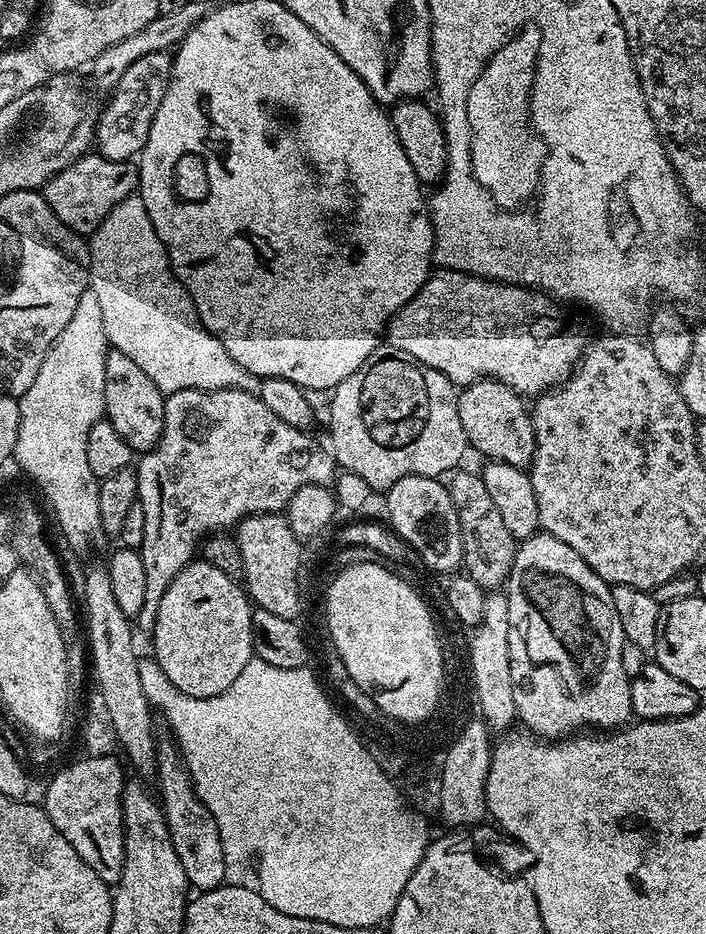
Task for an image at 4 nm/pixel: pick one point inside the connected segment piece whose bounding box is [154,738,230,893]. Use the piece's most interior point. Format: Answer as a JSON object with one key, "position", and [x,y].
{"position":[192,828]}

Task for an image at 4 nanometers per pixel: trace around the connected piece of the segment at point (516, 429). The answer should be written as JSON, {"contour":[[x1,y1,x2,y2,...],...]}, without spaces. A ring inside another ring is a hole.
{"contour":[[479,380,467,385,457,395,458,418,462,418,462,430,469,445,477,449,481,457,498,462,510,462,510,466,527,469,534,458,534,426,532,413,525,397,510,386,497,380]]}

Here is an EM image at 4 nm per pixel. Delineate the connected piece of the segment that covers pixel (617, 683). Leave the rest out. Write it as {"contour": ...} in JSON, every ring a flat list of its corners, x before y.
{"contour":[[543,530,519,541,512,573,506,581,510,606,510,682,514,682,514,706,519,723,537,738,565,739,581,730,619,730,633,719,630,677,622,670,622,646,626,643,609,584,566,542,558,542]]}

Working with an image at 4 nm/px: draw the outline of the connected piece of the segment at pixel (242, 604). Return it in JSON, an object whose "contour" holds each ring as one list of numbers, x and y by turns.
{"contour":[[203,558,193,559,191,564,179,572,166,586,166,594,162,594,162,602,158,602,158,618,152,627,150,639,154,658,158,666,182,690,182,694,190,694,194,698,220,696,226,691,234,678,242,674,246,662,254,658,252,650,252,613,253,605,243,587,233,577,227,576,218,566,210,566]]}

